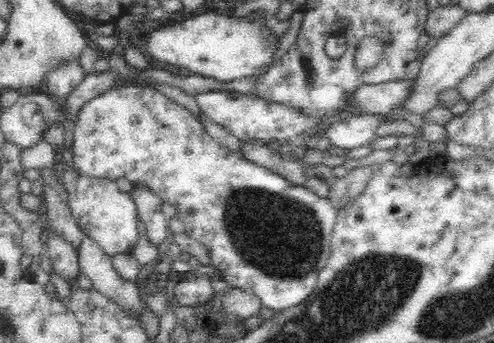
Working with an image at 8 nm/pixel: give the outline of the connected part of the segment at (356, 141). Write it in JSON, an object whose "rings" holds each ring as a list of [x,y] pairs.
{"rings":[[[363,113],[339,119],[325,130],[325,136],[333,148],[359,148],[371,144],[377,136],[377,128],[382,123],[381,115]]]}

